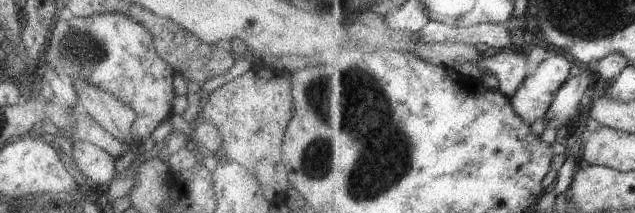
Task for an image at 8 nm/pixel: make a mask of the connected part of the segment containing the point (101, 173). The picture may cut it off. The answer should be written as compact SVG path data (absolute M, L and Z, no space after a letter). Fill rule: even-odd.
M72 142L72 165L83 173L93 183L107 186L116 178L114 158L101 148L87 142Z

